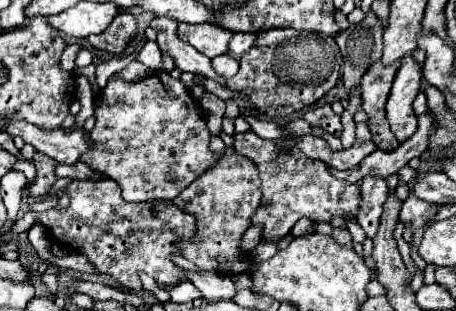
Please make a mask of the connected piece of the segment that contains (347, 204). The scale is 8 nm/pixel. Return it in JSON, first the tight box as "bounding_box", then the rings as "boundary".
{"bounding_box":[233,131,361,241],"boundary":[[[253,131],[235,133],[233,149],[245,157],[249,157],[261,177],[263,199],[261,205],[251,215],[251,225],[261,225],[261,239],[265,241],[279,241],[283,239],[291,227],[301,219],[307,217],[315,223],[325,221],[329,223],[333,217],[351,217],[355,219],[361,205],[361,189],[359,183],[349,183],[345,179],[337,179],[331,175],[331,169],[317,159],[309,159],[299,151],[293,139],[281,141],[267,141],[257,137]]]}

